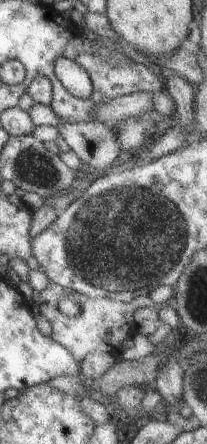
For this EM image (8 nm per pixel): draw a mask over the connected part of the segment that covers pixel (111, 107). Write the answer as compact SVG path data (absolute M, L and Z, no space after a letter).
M134 92L97 106L89 121L111 124L130 116L147 115L154 109L153 92Z

